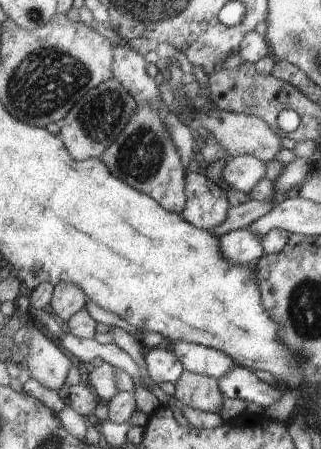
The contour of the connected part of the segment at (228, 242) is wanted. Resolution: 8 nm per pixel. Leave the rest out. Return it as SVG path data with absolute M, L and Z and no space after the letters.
M249 228L235 230L221 238L221 249L225 257L244 266L250 266L264 254L261 237Z

